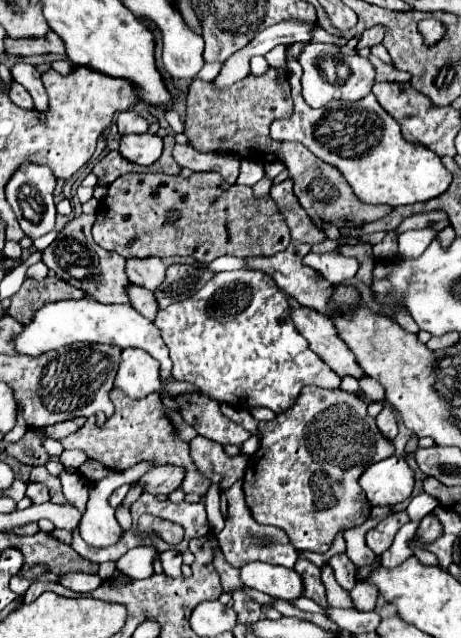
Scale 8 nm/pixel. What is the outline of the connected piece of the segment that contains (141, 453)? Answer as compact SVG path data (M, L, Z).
M113 389L111 401L115 405L113 417L109 417L103 425L97 425L95 417L89 417L79 431L75 431L73 435L67 435L61 441L63 447L81 449L87 453L89 459L93 459L113 471L125 471L141 461L151 461L151 463L155 463L155 467L177 465L177 467L185 469L185 477L181 483L181 489L185 493L197 493L197 495L207 493L211 481L205 479L205 475L201 475L197 471L197 465L193 463L193 459L189 455L189 443L181 441L177 437L177 431L175 431L171 419L163 413L159 393L151 393L143 399L129 399L123 391Z

